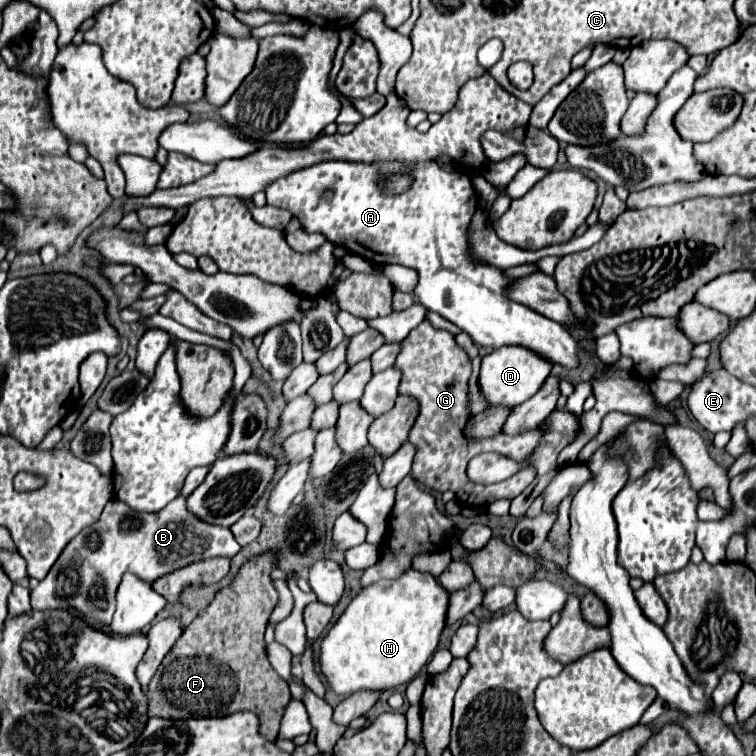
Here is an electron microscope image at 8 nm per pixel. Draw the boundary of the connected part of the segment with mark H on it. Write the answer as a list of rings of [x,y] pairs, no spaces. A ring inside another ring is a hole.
[[[412,568],[402,572],[402,576],[396,580],[378,580],[370,586],[364,586],[322,640],[320,670],[326,676],[328,686],[336,694],[350,696],[362,688],[394,690],[396,686],[410,682],[420,672],[420,668],[430,660],[438,646],[440,634],[446,626],[448,598],[450,598],[448,590],[432,574],[418,572]]]

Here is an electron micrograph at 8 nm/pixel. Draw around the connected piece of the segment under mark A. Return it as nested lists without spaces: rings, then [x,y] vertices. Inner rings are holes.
[[[328,160],[318,162],[302,170],[294,170],[288,176],[282,176],[264,188],[266,202],[274,208],[284,208],[292,216],[296,216],[302,224],[302,230],[312,234],[320,232],[334,246],[344,246],[352,254],[364,256],[372,264],[400,264],[418,272],[418,284],[414,288],[414,298],[428,310],[440,314],[450,320],[464,332],[472,336],[472,340],[480,346],[526,346],[540,356],[548,358],[554,364],[562,364],[564,368],[576,368],[576,352],[578,342],[572,334],[560,326],[544,318],[542,314],[530,310],[508,298],[506,290],[514,282],[514,278],[504,276],[504,272],[492,264],[478,260],[468,244],[468,228],[474,212],[480,206],[476,198],[474,186],[466,174],[446,172],[436,162],[418,162],[408,166],[406,162],[344,162],[344,160]],[[384,172],[412,172],[414,180],[410,188],[402,194],[384,194],[378,188]]]

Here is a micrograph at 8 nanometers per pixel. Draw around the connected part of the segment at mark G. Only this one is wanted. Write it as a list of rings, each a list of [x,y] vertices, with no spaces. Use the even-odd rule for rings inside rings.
[[[424,320],[402,340],[402,352],[398,354],[394,366],[402,370],[400,394],[414,396],[420,402],[420,414],[408,438],[416,446],[412,474],[418,482],[436,492],[454,492],[456,502],[462,508],[488,508],[494,500],[500,498],[514,500],[532,484],[532,480],[536,478],[536,470],[532,466],[524,466],[508,480],[488,486],[476,484],[466,476],[468,462],[482,452],[498,452],[516,462],[528,460],[540,438],[546,434],[546,426],[540,424],[516,436],[496,434],[492,438],[466,438],[464,428],[472,420],[468,408],[468,380],[472,374],[472,362],[468,354],[456,344],[450,332],[438,330],[428,320]]]

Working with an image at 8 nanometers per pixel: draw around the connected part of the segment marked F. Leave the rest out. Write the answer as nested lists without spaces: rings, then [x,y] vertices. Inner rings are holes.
[[[268,550],[244,562],[234,580],[220,588],[208,608],[182,632],[148,684],[148,716],[188,720],[252,710],[260,718],[264,738],[276,740],[282,714],[292,700],[288,684],[268,662],[264,642],[264,630],[278,604],[278,592],[270,578],[278,560],[278,554]]]

